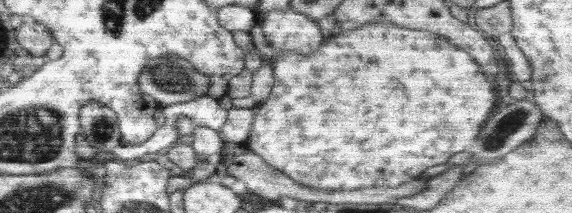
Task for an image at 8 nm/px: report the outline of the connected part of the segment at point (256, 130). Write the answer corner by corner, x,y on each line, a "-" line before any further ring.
368,23
353,31
334,32
326,36
324,42
311,55
301,55
296,51
276,50
277,57
273,62
274,84
267,102
255,106
258,109
251,132
245,142
246,149
260,155
271,167
281,169
285,175
289,175
293,181
301,181
301,185
309,185
310,188
325,189
325,191
337,191
337,189
357,189
357,187
371,187
371,185
401,185
405,181
411,181
419,173
446,163
456,153
465,151
475,135
483,129
486,121
496,110
498,103
497,91
493,89
494,81
487,81
485,74
481,73
481,67
473,61
473,58
464,50
455,47
444,37
421,31
420,29
407,29
394,23

